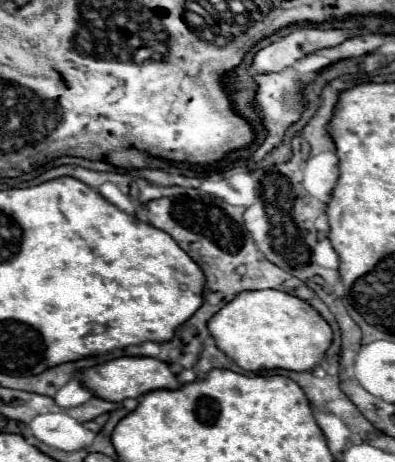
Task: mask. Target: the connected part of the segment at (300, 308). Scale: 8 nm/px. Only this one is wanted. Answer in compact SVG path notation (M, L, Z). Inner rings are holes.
M245 290L215 312L207 328L215 338L219 350L223 350L237 366L247 372L259 370L311 370L325 358L325 350L331 346L331 326L321 314L305 300L281 290Z

